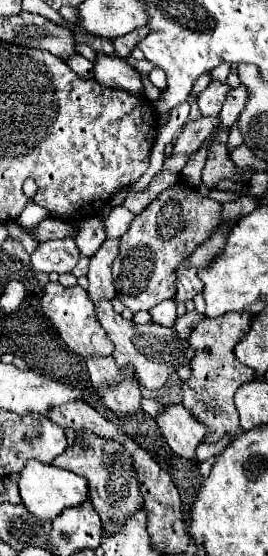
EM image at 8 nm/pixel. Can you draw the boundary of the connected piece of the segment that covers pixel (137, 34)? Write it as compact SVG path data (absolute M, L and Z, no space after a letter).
M143 26L143 28L139 28L139 30L133 30L133 32L125 34L125 36L115 38L115 40L113 40L115 54L117 54L119 58L127 58L127 56L131 54L131 50L137 46L139 38L143 38L147 32L149 32L149 30L147 30L147 26Z

